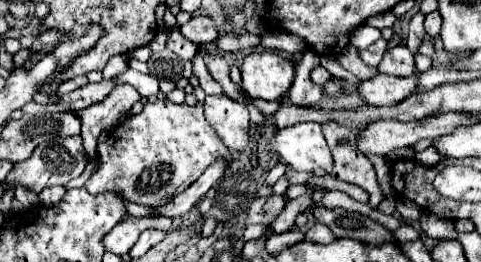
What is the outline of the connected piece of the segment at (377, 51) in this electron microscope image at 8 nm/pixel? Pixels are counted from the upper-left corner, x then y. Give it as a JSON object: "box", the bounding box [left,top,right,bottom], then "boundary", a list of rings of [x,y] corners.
{"box":[359,39,387,67],"boundary":[[[379,39],[373,45],[369,45],[367,49],[359,49],[359,57],[365,61],[365,65],[377,67],[381,63],[385,51],[387,51],[387,41],[385,39]]]}

